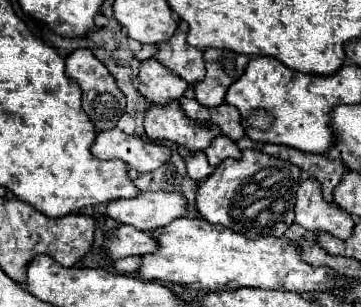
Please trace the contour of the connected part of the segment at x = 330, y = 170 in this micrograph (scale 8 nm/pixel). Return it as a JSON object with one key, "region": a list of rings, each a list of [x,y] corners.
{"region":[[[263,144],[261,150],[269,156],[275,156],[299,166],[303,172],[303,180],[307,178],[317,180],[321,184],[325,202],[329,204],[333,202],[333,188],[339,184],[341,176],[345,174],[345,166],[341,166],[341,162],[329,160],[321,154],[309,154],[309,152],[301,152],[297,148],[289,148],[281,144]]]}

